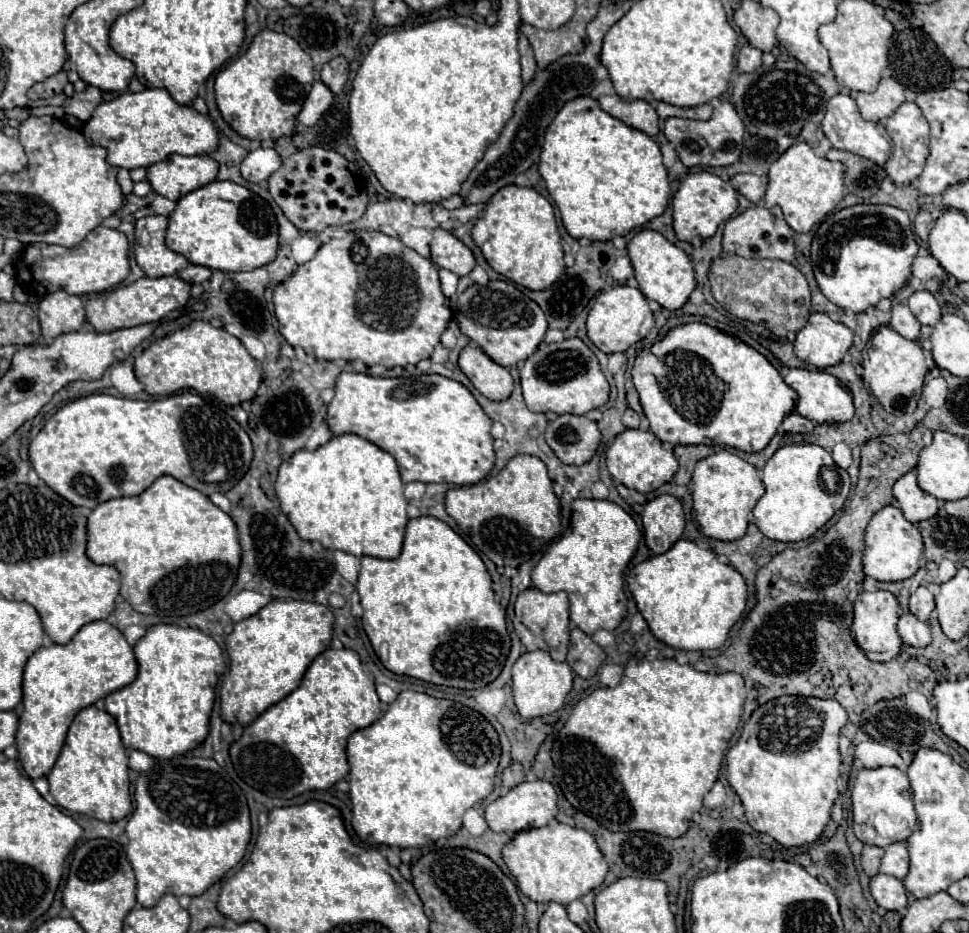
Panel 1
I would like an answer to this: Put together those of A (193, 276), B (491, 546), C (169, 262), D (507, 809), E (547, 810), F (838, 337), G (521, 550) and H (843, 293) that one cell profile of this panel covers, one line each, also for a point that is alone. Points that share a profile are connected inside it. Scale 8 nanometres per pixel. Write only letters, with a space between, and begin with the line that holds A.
A
B G
C
D E
F
H

